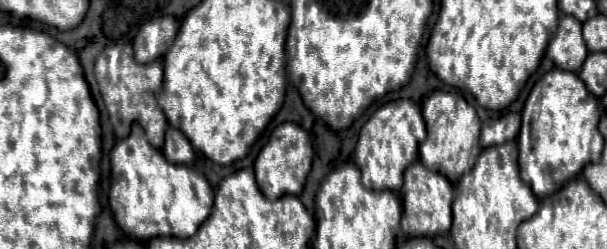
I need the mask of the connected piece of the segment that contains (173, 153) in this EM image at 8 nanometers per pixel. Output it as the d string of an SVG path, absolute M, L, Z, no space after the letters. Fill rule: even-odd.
M176 128L166 130L166 144L164 144L162 152L164 152L166 160L172 164L188 164L190 166L194 162L194 148L190 146L188 138Z

